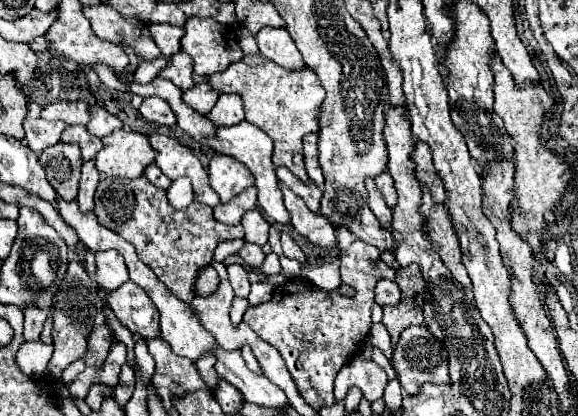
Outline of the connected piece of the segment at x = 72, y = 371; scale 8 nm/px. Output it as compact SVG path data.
M76 360L74 364L70 364L70 366L64 370L64 374L62 374L62 382L68 386L68 384L70 384L70 382L72 382L84 368L86 368L86 364L84 364L82 360Z

